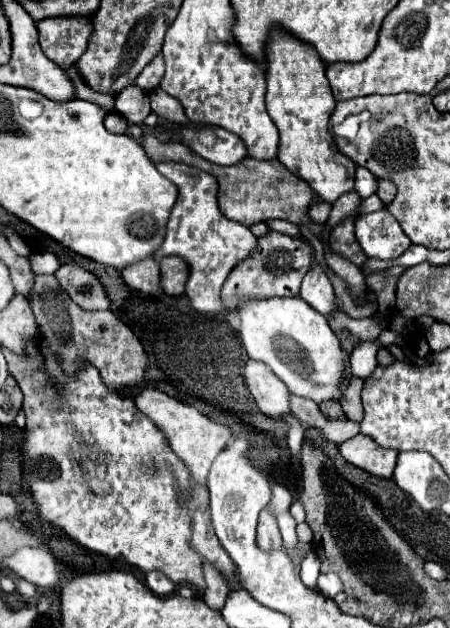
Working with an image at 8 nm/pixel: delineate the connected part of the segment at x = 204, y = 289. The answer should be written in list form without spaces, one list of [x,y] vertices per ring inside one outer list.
[[[161,163],[161,165],[157,165],[157,169],[159,169],[159,173],[163,173],[169,181],[173,181],[177,185],[179,197],[171,211],[171,219],[167,225],[167,237],[165,237],[161,249],[153,257],[155,259],[161,259],[165,255],[183,257],[191,267],[191,275],[189,275],[187,289],[185,289],[191,305],[203,313],[223,313],[223,305],[221,305],[221,297],[219,297],[221,285],[225,283],[231,269],[241,259],[251,255],[251,251],[257,245],[257,239],[249,231],[249,227],[227,219],[219,211],[217,179],[213,179],[211,175],[199,171],[197,167],[189,167],[185,163]]]

